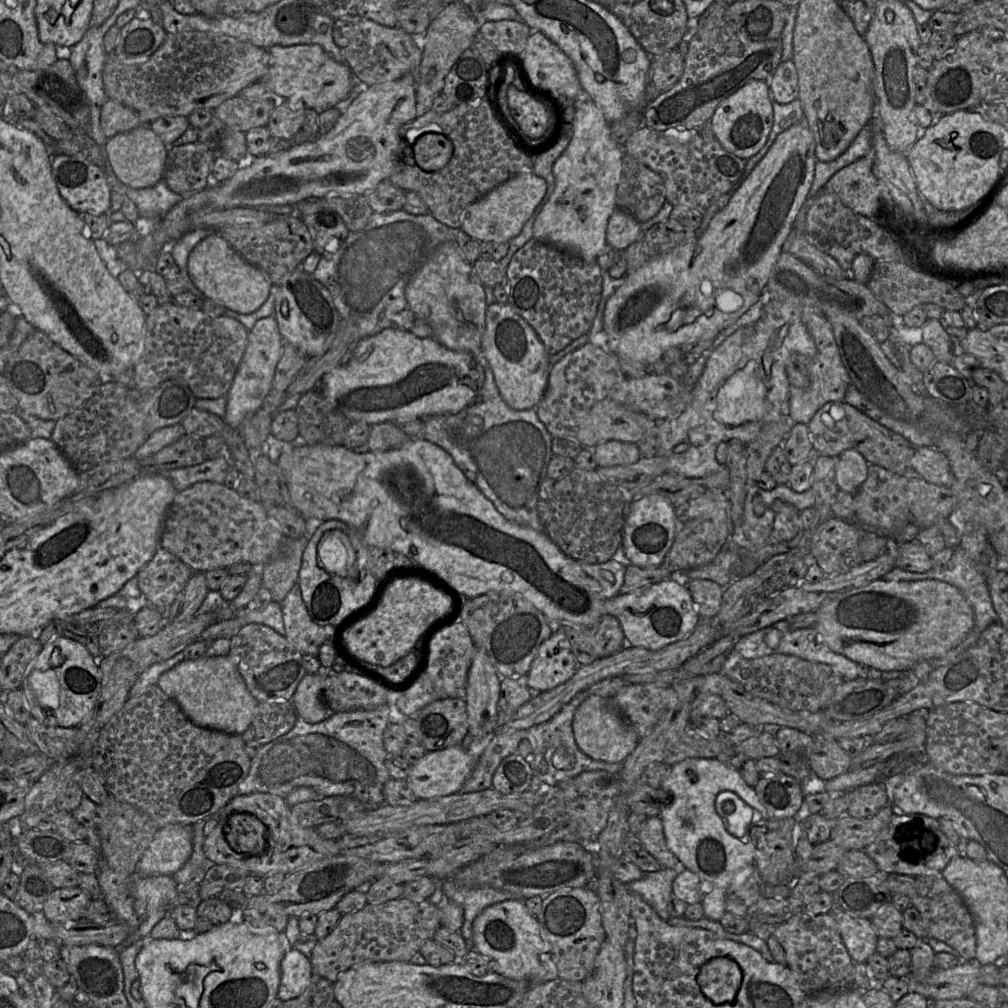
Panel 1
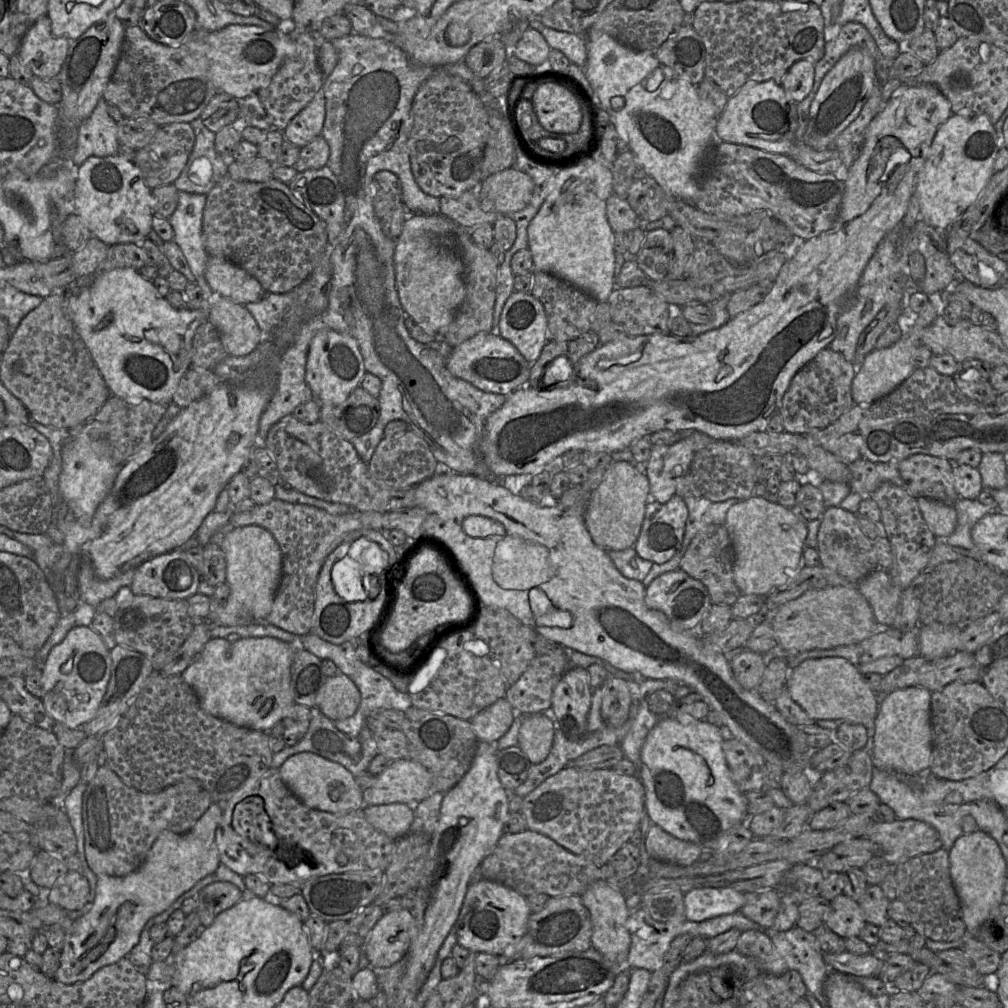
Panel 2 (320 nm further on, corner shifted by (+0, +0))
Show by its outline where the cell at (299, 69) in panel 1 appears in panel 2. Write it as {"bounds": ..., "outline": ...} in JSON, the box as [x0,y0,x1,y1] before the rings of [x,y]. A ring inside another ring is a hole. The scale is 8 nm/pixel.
{"bounds":[205,25,289,100],"outline":[[[228,25],[205,38],[209,78],[219,92],[240,100],[266,87],[287,56],[289,35],[277,27],[264,29],[251,25]]]}

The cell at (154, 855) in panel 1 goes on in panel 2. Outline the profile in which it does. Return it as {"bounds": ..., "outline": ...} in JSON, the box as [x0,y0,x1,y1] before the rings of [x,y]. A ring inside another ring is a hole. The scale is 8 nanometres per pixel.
{"bounds":[54,803,223,984],"outline":[[[212,803],[188,832],[178,834],[169,830],[162,831],[150,848],[145,861],[137,870],[126,876],[97,875],[96,896],[91,909],[72,921],[65,931],[64,944],[60,950],[60,966],[54,980],[63,984],[82,982],[100,968],[124,958],[139,942],[141,932],[150,918],[165,911],[198,881],[207,875],[214,874],[220,863],[215,843],[215,831],[222,814],[223,811],[219,805]]]}

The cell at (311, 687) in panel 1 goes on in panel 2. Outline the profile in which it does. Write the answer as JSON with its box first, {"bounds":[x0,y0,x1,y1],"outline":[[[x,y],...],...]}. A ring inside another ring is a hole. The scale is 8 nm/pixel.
{"bounds":[316,674,360,720],"outline":[[[345,674],[327,677],[316,697],[316,708],[331,720],[343,720],[354,715],[360,705],[360,691]]]}

